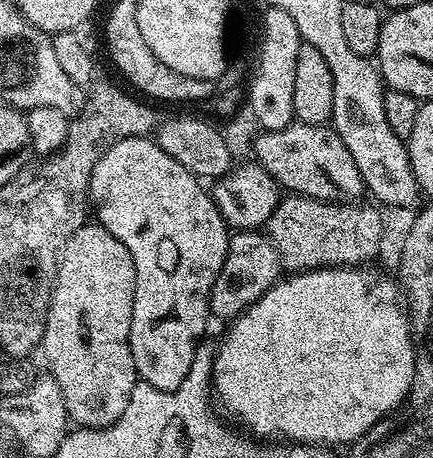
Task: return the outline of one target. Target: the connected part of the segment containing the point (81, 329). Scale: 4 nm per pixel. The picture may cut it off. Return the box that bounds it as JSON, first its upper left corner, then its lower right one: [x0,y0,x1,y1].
[41,224,137,430]

